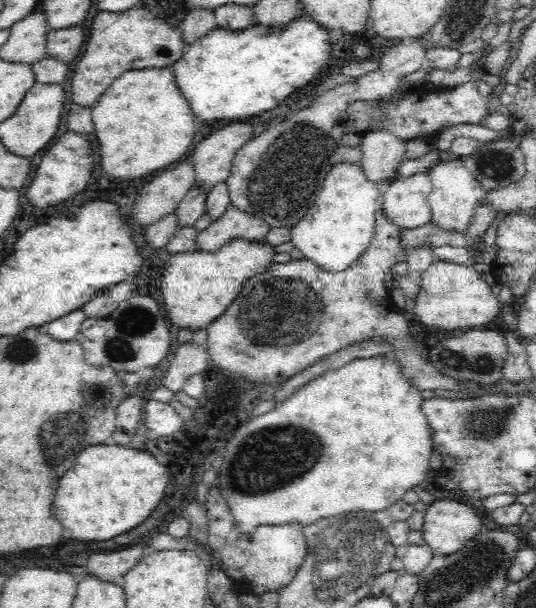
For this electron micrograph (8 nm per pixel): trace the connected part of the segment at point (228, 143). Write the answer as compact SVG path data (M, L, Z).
M232 122L212 132L196 150L190 150L192 163L196 167L194 187L209 193L214 184L224 182L231 174L235 152L254 136L255 122Z

